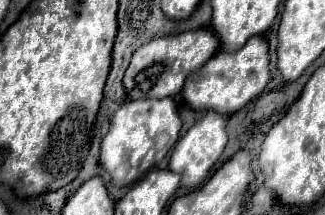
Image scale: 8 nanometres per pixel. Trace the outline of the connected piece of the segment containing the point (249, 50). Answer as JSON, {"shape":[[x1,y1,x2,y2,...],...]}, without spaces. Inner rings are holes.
{"shape":[[250,37,238,51,218,51,210,61,206,61,198,71,186,77,182,97,196,111,218,111,222,115,232,115,246,103,256,99,270,81,270,55,264,37]]}

